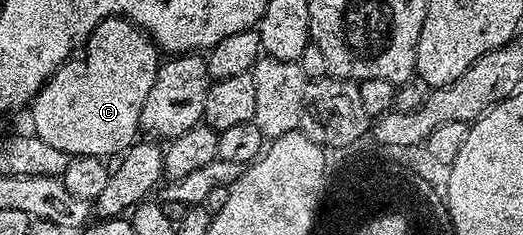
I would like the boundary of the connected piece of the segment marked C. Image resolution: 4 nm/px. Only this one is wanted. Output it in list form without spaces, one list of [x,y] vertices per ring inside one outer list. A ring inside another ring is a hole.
[[[110,16],[95,27],[81,49],[83,57],[67,60],[43,84],[43,88],[29,105],[31,124],[34,135],[47,142],[66,156],[107,156],[118,157],[136,143],[140,135],[139,119],[141,106],[145,106],[145,98],[149,98],[149,90],[153,90],[153,78],[157,78],[157,70],[161,63],[161,52],[154,40],[132,20],[123,16]]]

